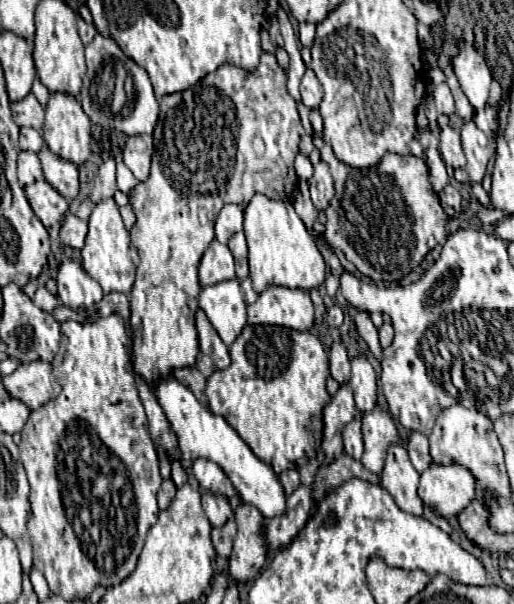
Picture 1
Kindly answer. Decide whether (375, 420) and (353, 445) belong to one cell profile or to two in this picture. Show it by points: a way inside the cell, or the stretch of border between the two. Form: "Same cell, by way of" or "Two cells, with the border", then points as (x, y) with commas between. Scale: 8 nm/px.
Two cells, with the border (361, 414), (361, 430), (364, 442), (364, 452), (361, 461)

